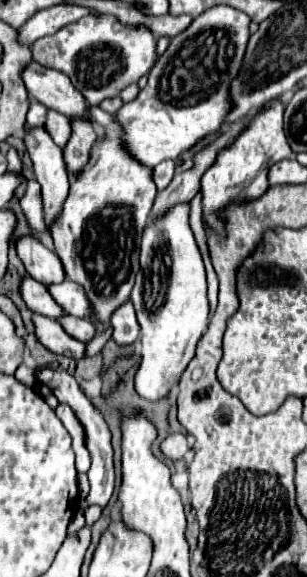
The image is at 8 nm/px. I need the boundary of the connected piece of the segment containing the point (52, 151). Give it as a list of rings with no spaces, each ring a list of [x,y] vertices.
[[[34,128],[26,132],[24,142],[34,162],[36,180],[42,186],[44,222],[46,230],[50,230],[54,218],[58,218],[58,210],[62,210],[62,202],[66,200],[70,188],[68,172],[62,160],[62,150],[54,146],[54,140],[50,138],[50,134],[46,134],[44,128]]]

